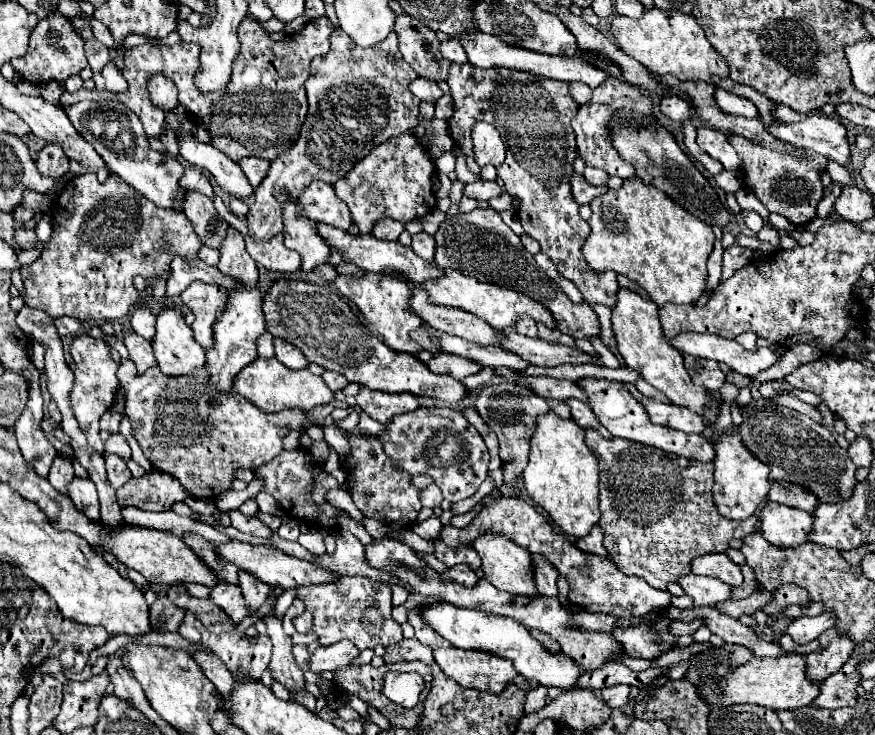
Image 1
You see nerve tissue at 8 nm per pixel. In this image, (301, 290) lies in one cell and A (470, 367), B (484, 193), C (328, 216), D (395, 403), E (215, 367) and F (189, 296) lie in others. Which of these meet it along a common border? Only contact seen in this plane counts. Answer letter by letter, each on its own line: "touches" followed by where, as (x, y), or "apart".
A: touches (441, 374)
B: apart
C: apart
D: touches (388, 391)
E: touches (263, 314)
F: apart

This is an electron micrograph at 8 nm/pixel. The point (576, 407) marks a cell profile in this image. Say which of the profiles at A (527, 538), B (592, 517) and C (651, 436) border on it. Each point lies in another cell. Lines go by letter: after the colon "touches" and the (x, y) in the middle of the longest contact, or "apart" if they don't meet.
A: apart
B: touches (577, 423)
C: touches (597, 418)

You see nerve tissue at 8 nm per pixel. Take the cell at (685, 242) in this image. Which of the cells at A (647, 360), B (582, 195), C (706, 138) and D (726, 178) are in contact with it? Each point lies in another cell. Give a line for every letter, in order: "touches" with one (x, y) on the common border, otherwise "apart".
A: touches (654, 303)
B: touches (599, 196)
C: apart
D: apart

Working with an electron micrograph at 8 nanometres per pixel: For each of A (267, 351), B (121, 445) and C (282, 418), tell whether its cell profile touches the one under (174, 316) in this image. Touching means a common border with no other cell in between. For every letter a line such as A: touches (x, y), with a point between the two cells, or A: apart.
A: apart
B: apart
C: touches (177, 374)

